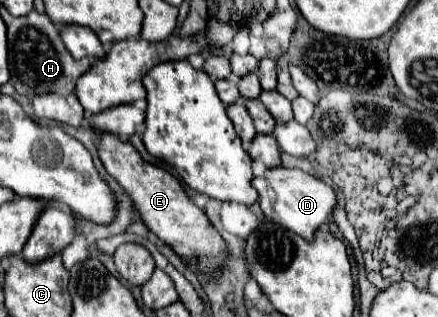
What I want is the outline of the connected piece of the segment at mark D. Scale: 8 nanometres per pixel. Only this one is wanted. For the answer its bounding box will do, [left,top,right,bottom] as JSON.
[252,168,336,240]

